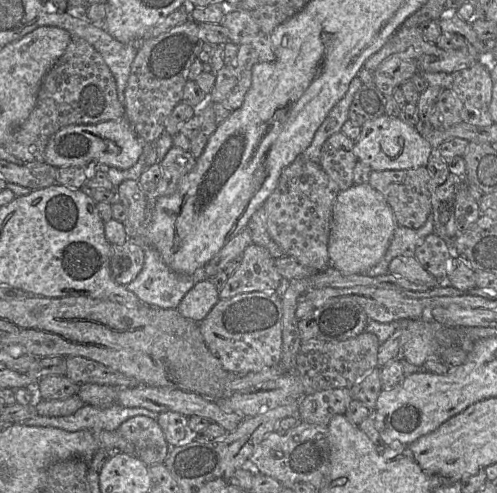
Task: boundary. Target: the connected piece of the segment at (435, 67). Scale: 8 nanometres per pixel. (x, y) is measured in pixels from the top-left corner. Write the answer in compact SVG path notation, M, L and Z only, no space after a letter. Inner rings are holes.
M412 26L398 28L387 43L365 61L363 68L374 71L391 55L403 52L410 58L415 59L418 65L418 72L444 72L451 74L473 65L480 59L480 54L470 44L456 50L443 50L437 47L435 43L426 41L419 26Z

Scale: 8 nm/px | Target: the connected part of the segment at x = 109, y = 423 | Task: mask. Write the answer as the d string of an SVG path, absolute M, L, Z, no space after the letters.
M115 404L107 409L99 409L84 405L75 413L68 416L36 416L25 420L22 425L54 427L67 432L80 430L118 430L120 425L135 416L147 416L156 420L159 413L145 408L130 408Z

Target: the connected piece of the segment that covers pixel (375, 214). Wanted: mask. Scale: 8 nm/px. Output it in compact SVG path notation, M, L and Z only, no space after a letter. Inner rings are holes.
M369 183L340 191L332 208L328 238L329 266L343 275L363 274L385 255L397 223L385 198Z

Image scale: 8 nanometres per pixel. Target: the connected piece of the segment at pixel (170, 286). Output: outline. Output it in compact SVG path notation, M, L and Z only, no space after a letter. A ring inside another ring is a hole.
M147 246L143 268L126 288L133 292L142 304L177 309L186 293L206 278L204 267L191 275L172 271L162 260L160 253L154 247Z

